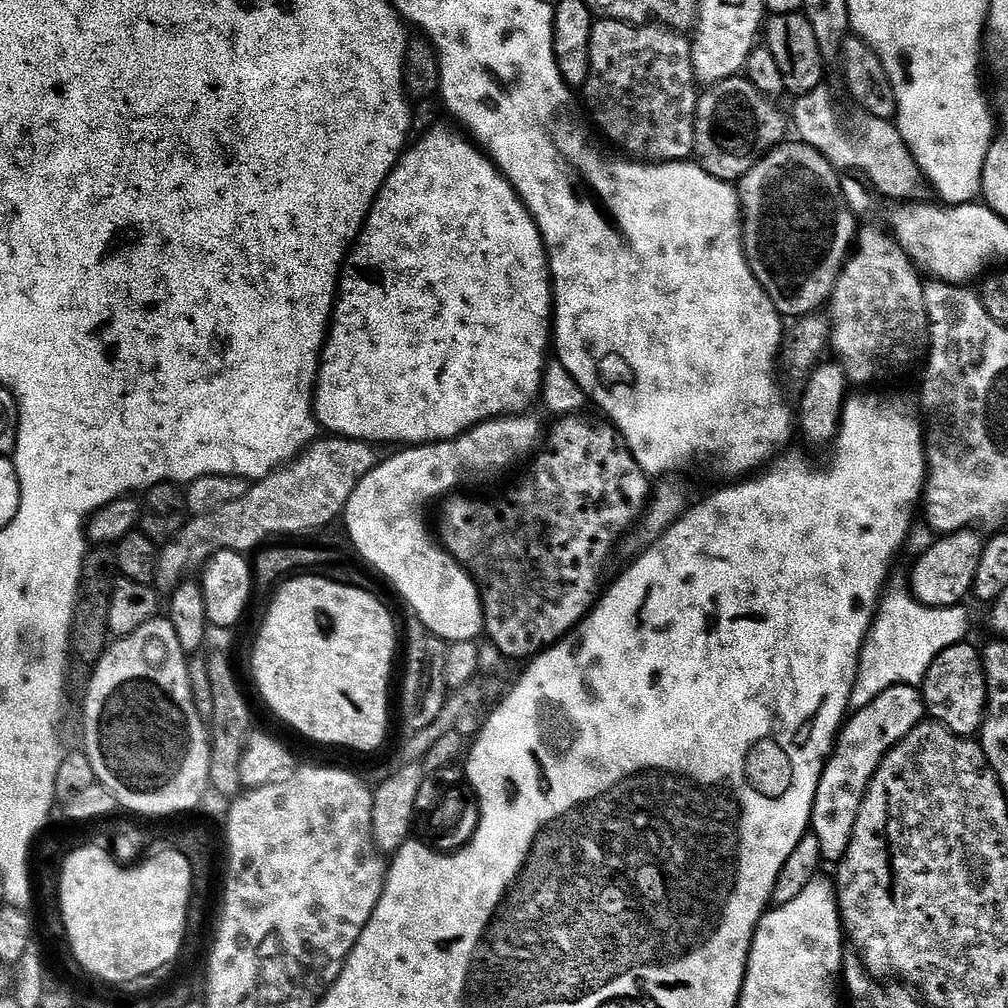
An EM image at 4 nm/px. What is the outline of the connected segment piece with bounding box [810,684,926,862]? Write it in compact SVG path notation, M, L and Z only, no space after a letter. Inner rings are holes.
M899 684L874 698L865 708L857 708L847 717L846 723L841 727L832 755L828 757L824 765L824 773L820 775L818 790L812 807L811 831L818 840L821 854L825 861L838 862L846 854L846 850L852 841L854 822L858 820L858 810L864 801L866 790L878 770L878 766L884 761L884 756L894 745L902 743L914 729L925 719L926 709L924 698L919 687L911 684Z

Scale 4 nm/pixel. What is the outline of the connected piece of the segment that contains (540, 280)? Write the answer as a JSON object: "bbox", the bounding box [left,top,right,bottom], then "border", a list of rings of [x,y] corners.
{"bbox":[312,128,554,446],"border":[[[436,128],[401,155],[394,170],[380,187],[380,193],[364,220],[364,227],[360,229],[356,243],[344,261],[338,277],[336,307],[332,310],[324,351],[320,354],[320,368],[316,372],[316,387],[312,397],[312,411],[317,425],[323,431],[325,428],[328,431],[325,433],[333,437],[364,440],[373,446],[439,444],[442,440],[456,439],[485,420],[523,413],[527,409],[524,407],[540,395],[546,361],[550,356],[550,341],[554,336],[552,273],[548,270],[544,239],[536,219],[528,213],[527,206],[520,201],[520,195],[513,190],[508,179],[471,139],[456,132]]]}

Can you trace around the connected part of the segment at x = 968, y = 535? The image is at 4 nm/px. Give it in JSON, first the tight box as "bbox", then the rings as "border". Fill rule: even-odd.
{"bbox":[910,530,982,608],"border":[[[961,530],[943,537],[941,542],[933,543],[925,556],[919,557],[912,568],[910,591],[921,604],[931,608],[951,608],[959,605],[965,595],[971,593],[974,574],[978,570],[982,539],[976,530]]]}

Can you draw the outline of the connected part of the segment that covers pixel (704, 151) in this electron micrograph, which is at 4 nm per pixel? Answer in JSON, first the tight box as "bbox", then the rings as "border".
{"bbox":[695,82,786,182],"border":[[[728,82],[717,87],[715,91],[705,91],[708,93],[705,96],[703,93],[696,101],[695,159],[700,167],[705,168],[714,178],[729,182],[739,182],[749,170],[757,167],[767,157],[768,153],[785,139],[784,124],[786,128],[785,113],[783,116],[772,105],[775,103],[769,97],[764,96],[752,84],[747,82],[736,83],[740,82]]]}

